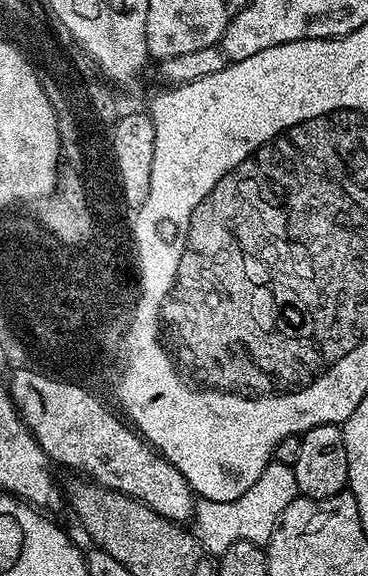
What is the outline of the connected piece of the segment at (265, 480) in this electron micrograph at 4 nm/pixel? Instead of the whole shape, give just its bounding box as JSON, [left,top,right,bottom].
[193,463,299,554]

